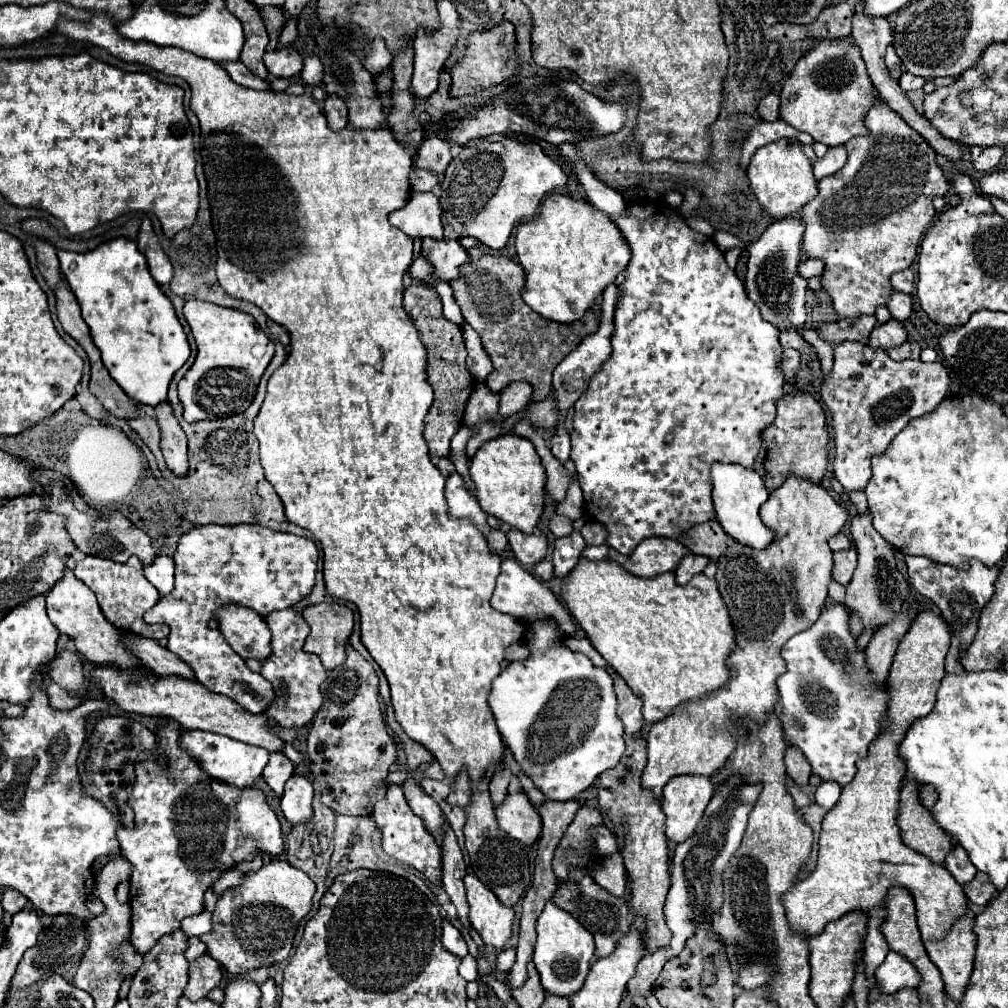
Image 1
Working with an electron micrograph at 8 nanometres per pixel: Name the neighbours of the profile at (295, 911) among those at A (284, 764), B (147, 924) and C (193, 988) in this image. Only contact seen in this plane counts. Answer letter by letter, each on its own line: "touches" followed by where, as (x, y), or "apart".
A: apart
B: touches (272, 856)
C: touches (214, 959)

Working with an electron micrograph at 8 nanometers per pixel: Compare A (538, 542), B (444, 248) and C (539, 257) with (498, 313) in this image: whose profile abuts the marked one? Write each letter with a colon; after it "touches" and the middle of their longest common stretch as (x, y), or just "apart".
A: apart
B: touches (460, 271)
C: touches (533, 309)

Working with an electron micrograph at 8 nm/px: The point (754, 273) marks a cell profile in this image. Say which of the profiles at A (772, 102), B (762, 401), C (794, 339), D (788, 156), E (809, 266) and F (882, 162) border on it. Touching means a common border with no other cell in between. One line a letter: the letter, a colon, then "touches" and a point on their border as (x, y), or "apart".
A: apart
B: touches (758, 308)
C: touches (791, 328)
D: touches (786, 217)
E: touches (797, 271)
F: touches (802, 234)

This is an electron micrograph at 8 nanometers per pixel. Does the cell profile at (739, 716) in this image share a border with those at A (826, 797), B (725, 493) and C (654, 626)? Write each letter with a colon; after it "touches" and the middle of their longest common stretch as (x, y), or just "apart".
A: apart
B: touches (762, 523)
C: touches (725, 659)

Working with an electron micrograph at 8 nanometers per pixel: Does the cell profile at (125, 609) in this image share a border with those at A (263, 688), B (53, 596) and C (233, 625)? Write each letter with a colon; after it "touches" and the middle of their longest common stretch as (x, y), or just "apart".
A: touches (155, 624)
B: touches (96, 599)
C: apart

